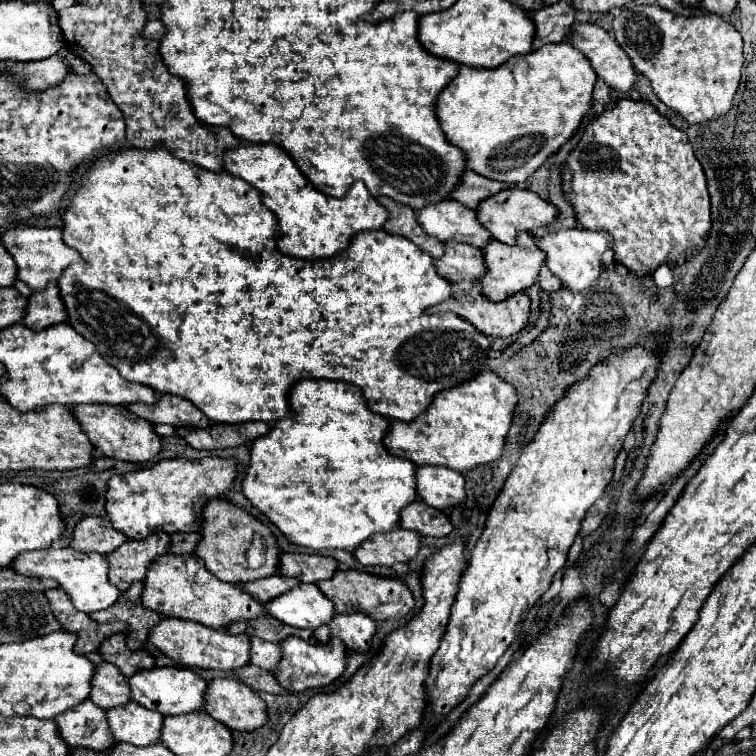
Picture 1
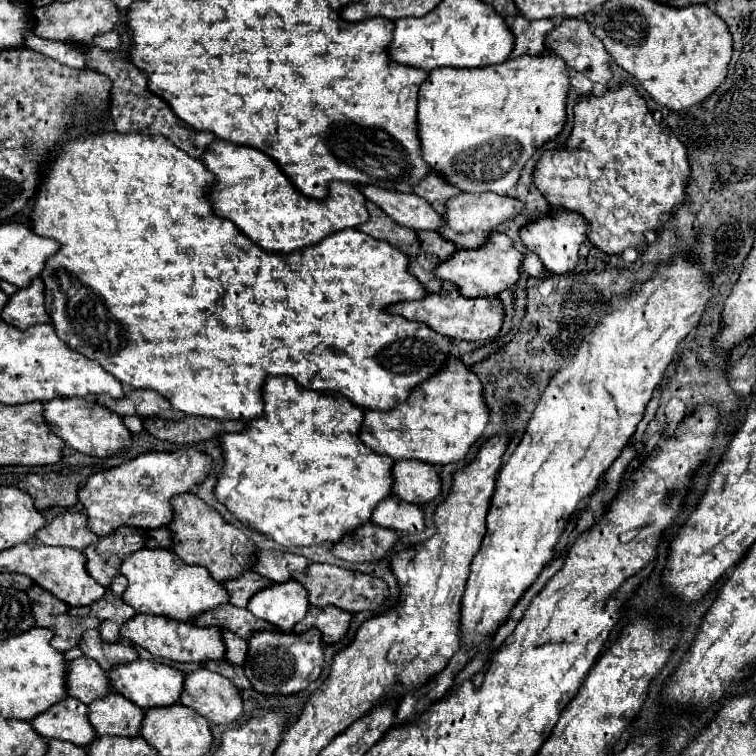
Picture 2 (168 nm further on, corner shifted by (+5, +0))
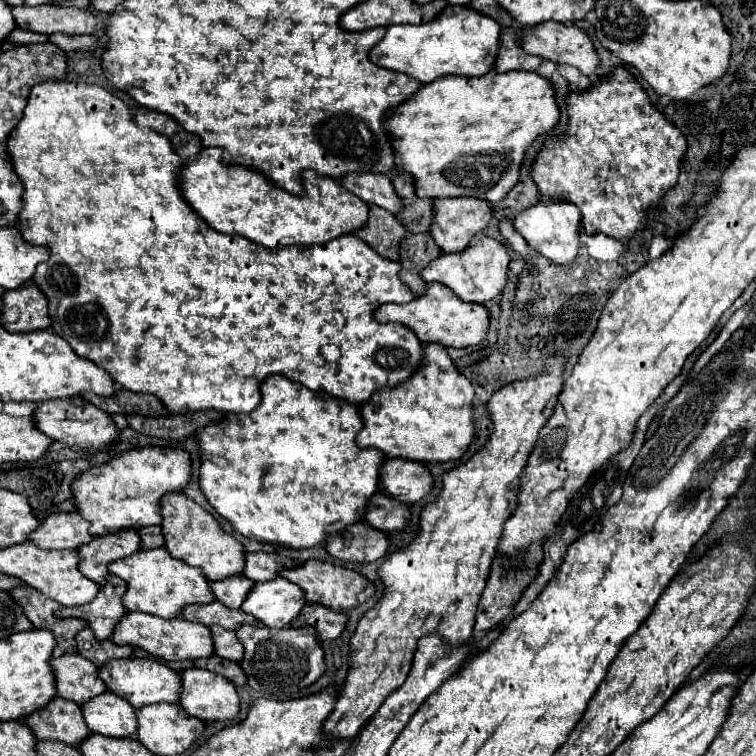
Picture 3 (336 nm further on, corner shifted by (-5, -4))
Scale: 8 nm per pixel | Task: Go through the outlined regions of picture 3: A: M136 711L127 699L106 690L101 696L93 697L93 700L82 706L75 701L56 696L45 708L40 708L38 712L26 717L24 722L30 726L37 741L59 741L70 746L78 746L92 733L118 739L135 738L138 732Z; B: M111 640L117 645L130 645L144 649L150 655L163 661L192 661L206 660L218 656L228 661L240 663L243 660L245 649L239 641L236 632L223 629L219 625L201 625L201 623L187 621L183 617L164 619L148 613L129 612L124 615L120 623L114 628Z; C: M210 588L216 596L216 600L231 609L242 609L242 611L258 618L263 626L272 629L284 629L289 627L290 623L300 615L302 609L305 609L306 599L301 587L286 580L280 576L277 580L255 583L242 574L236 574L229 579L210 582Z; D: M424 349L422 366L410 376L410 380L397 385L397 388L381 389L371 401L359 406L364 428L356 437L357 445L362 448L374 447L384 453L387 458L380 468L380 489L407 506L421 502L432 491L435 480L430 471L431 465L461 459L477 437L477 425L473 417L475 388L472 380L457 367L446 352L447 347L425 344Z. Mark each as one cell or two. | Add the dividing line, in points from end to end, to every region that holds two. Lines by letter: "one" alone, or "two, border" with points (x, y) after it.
A: two, border (82, 706), (81, 713), (83, 718), (93, 732)
B: two, border (210, 626), (213, 641), (215, 655)
C: two, border (256, 583), (248, 595), (241, 607)
D: two, border (387, 458), (402, 457), (404, 459), (418, 460), (430, 465)

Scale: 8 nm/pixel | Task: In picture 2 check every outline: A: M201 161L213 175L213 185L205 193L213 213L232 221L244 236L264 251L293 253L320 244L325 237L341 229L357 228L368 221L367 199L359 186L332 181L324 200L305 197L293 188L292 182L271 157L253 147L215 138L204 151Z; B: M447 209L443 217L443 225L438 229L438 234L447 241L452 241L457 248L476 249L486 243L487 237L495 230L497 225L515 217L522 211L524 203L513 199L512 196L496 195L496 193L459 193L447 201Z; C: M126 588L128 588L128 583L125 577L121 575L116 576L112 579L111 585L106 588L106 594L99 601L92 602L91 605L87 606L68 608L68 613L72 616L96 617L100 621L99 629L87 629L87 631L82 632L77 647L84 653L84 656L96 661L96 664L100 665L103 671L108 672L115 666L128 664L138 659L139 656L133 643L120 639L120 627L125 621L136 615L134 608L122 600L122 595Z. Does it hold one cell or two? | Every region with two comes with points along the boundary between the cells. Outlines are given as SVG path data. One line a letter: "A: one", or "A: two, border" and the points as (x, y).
A: one
B: one
C: two, border (99, 629), (99, 634), (104, 640), (120, 639)

